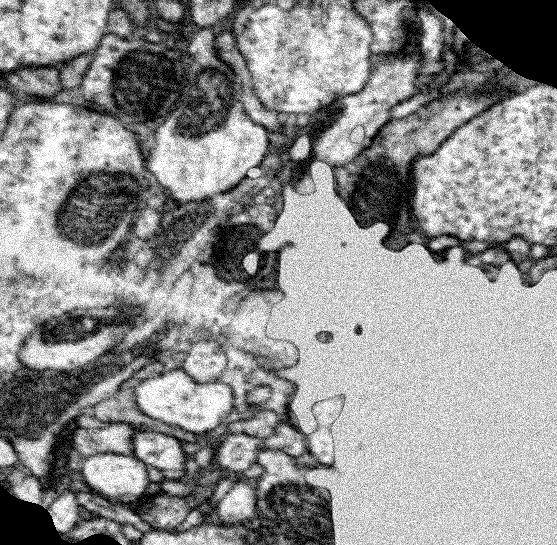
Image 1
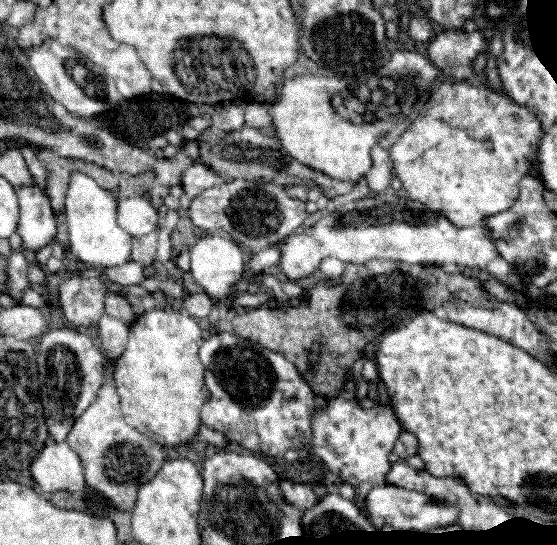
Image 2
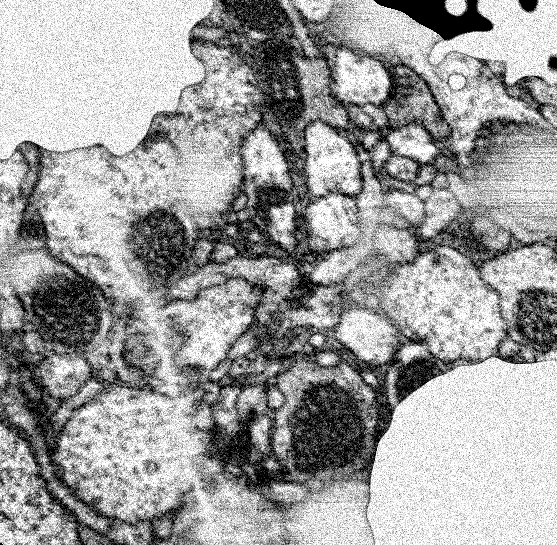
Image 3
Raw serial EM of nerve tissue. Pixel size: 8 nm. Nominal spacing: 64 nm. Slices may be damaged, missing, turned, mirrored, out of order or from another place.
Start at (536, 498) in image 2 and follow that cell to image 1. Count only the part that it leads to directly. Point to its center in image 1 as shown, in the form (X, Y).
(537, 166)

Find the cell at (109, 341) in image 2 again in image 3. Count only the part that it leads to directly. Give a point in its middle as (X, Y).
(399, 246)

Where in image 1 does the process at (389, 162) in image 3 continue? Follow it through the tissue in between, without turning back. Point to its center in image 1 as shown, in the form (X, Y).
(238, 452)

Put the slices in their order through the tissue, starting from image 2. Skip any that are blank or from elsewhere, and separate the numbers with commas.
2, 1, 3

